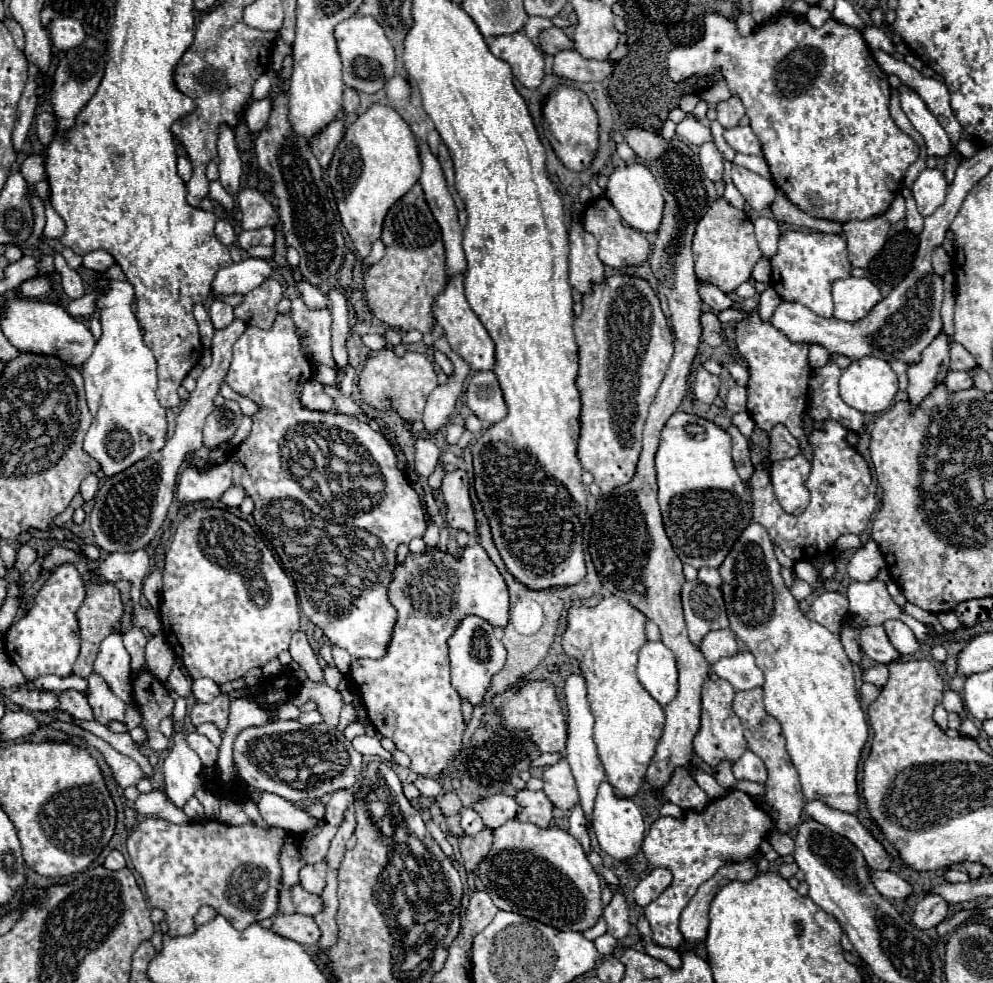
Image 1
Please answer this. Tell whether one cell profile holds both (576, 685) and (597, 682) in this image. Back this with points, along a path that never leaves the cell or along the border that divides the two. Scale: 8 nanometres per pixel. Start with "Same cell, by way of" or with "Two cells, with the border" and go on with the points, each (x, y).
Two cells, with the border (580, 672), (584, 675), (584, 678), (586, 679), (588, 700), (590, 701), (591, 711), (595, 718), (593, 739), (596, 743), (598, 754), (602, 762)

